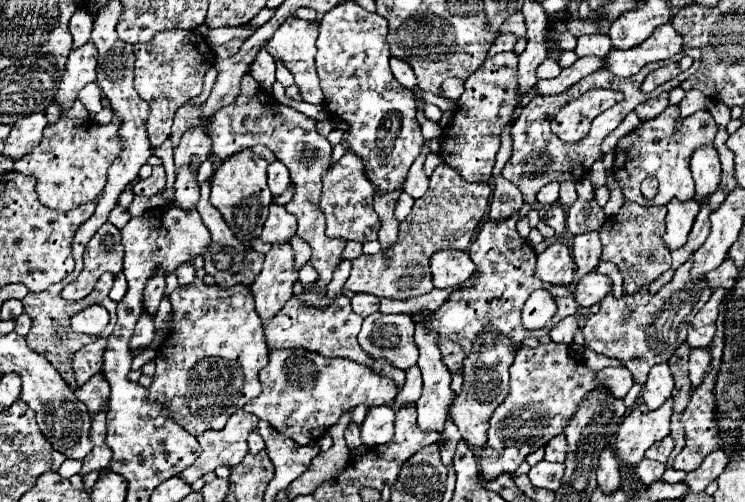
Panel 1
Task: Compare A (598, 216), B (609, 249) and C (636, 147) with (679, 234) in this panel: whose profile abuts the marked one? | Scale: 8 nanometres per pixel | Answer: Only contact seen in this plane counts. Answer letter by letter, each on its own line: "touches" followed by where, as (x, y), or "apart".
A: apart
B: touches (665, 229)
C: touches (678, 200)

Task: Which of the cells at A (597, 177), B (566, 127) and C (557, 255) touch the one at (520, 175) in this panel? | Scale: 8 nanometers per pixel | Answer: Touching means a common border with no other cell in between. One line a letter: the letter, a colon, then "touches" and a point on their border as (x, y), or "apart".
A: touches (592, 164)
B: touches (561, 138)
C: apart

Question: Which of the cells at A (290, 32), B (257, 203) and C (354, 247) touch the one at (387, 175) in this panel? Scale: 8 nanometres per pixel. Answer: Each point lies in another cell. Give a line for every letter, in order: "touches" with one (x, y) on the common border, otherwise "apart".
A: touches (315, 65)
B: apart
C: apart

